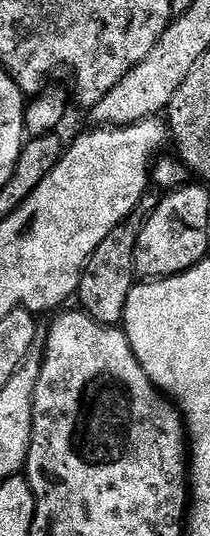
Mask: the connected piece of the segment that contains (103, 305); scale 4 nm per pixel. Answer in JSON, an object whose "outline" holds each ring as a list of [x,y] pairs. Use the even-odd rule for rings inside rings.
{"outline":[[[153,192],[146,193],[141,203],[131,212],[131,216],[124,218],[119,228],[115,228],[115,232],[110,232],[103,240],[103,244],[95,248],[85,271],[81,273],[81,283],[75,295],[76,301],[81,301],[80,309],[90,314],[99,324],[117,326],[124,323],[127,296],[135,285],[135,248],[139,244],[141,229],[145,227],[146,220],[153,215],[153,209],[157,207],[158,201],[158,195],[153,195]]]}

